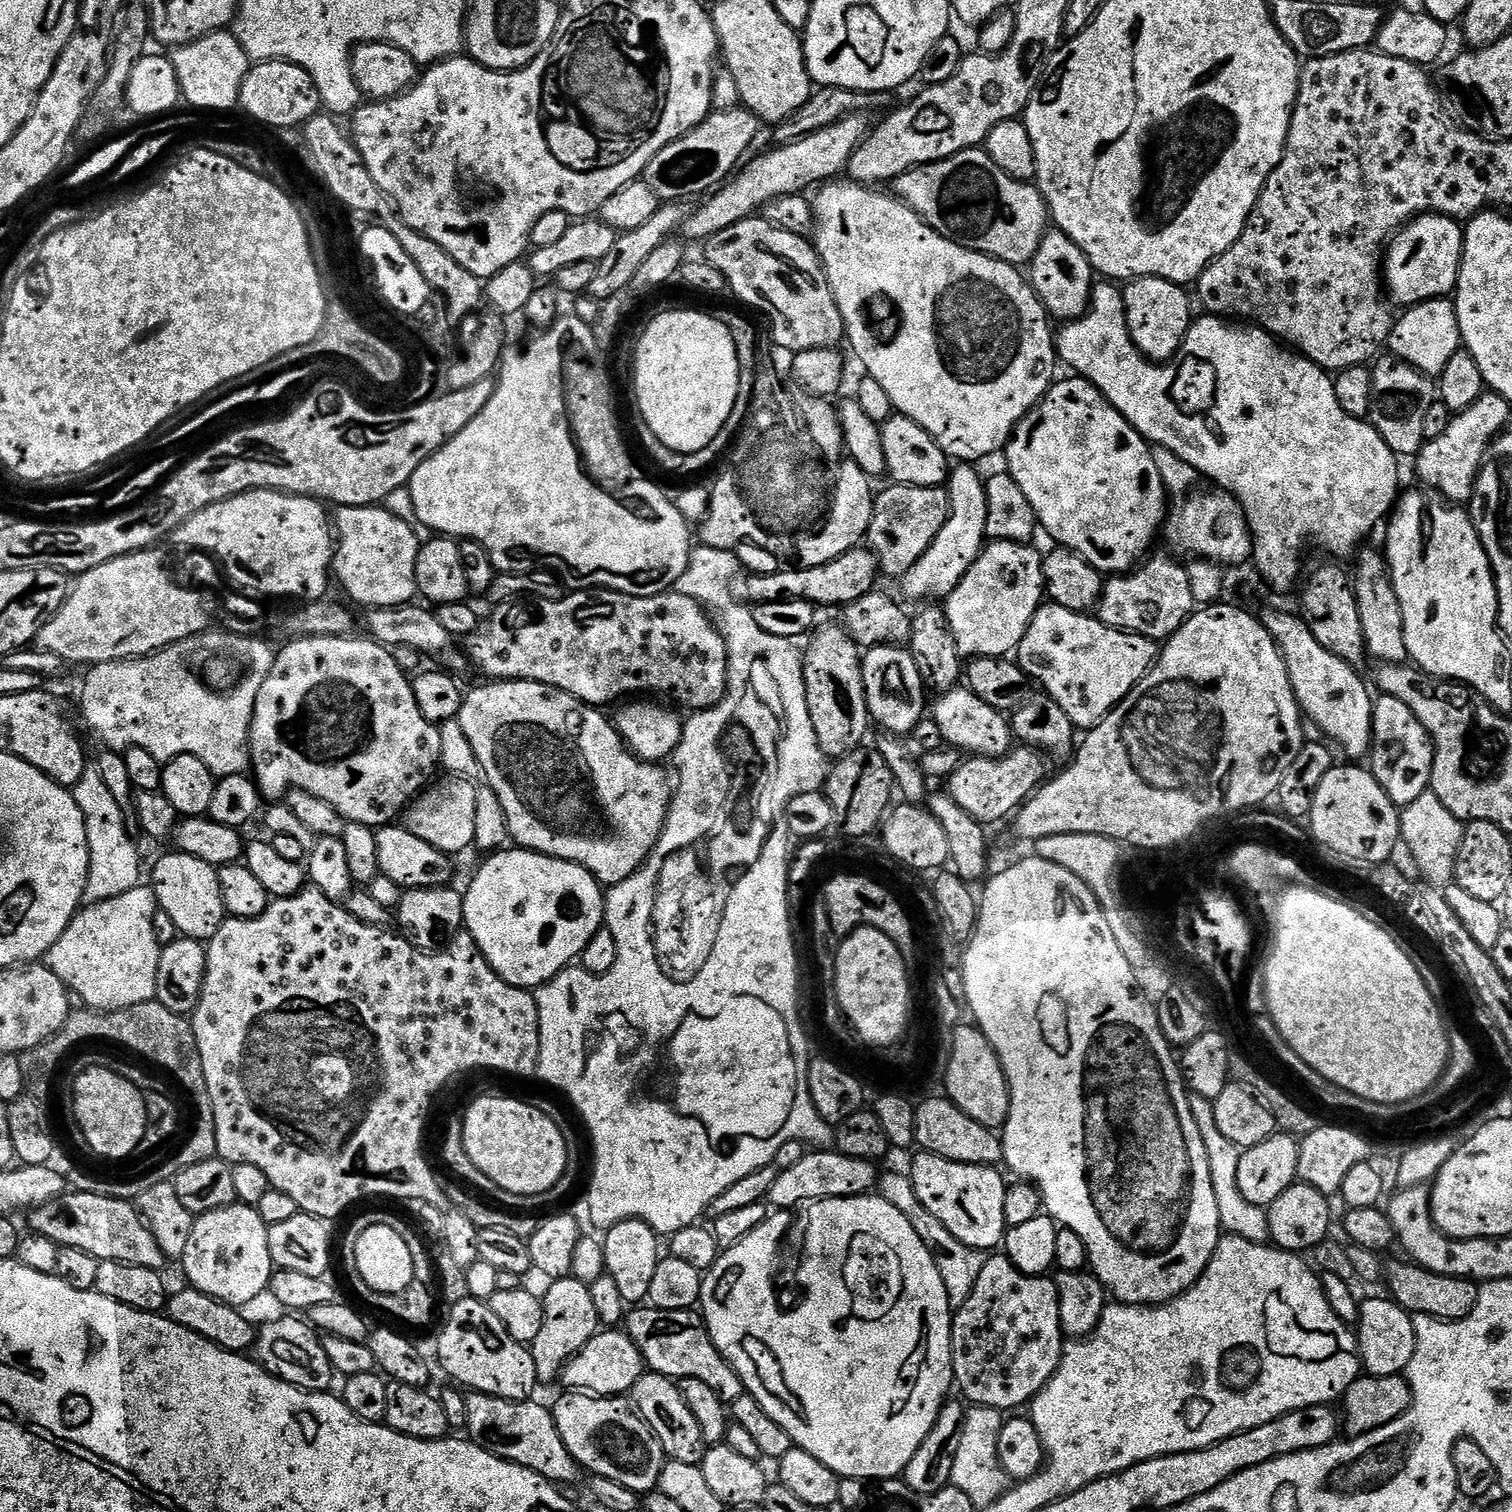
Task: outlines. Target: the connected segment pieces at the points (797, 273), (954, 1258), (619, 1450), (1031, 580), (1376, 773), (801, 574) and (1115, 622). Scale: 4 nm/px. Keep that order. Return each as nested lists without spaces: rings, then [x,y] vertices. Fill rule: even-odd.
[[[749,218],[722,230],[717,236],[707,241],[703,259],[714,270],[724,275],[724,283],[744,304],[757,308],[768,319],[772,327],[772,340],[788,354],[818,350],[819,348],[836,348],[845,339],[842,314],[836,305],[832,288],[828,285],[828,275],[824,273],[824,265],[820,253],[805,237],[790,234],[786,230],[776,228],[763,218]]]
[[[888,1172],[884,1176],[883,1173],[878,1180],[878,1194],[883,1200],[890,1202],[890,1206],[906,1214],[910,1226],[914,1226],[914,1234],[922,1238],[922,1242],[934,1258],[934,1266],[938,1266],[938,1274],[942,1274],[942,1283],[946,1285],[946,1298],[950,1306],[954,1310],[961,1308],[966,1298],[970,1298],[978,1282],[978,1274],[982,1274],[985,1253],[979,1248],[971,1248],[958,1242],[958,1238],[954,1238],[954,1234],[950,1234],[950,1230],[946,1230],[946,1226],[942,1226],[942,1222],[938,1222],[938,1218],[934,1218],[934,1214],[930,1214],[926,1206],[922,1206],[922,1202],[918,1202],[918,1194],[914,1194],[911,1175],[904,1173],[903,1176],[900,1172]]]
[[[569,1391],[568,1396],[560,1396],[556,1404],[551,1405],[552,1416],[558,1426],[558,1434],[562,1434],[562,1442],[570,1450],[581,1469],[587,1470],[592,1476],[610,1478],[610,1482],[618,1482],[626,1490],[637,1494],[655,1492],[660,1486],[660,1475],[666,1463],[664,1448],[660,1439],[652,1433],[652,1428],[627,1399],[614,1396],[593,1396],[583,1392]]]
[[[993,540],[985,543],[980,557],[966,570],[962,582],[946,597],[946,611],[954,642],[964,658],[1004,658],[1019,649],[1022,638],[1045,599],[1044,561],[1041,553],[1032,549],[1031,543],[1015,544]]]
[[[1381,695],[1372,706],[1370,771],[1397,806],[1414,802],[1432,782],[1432,740],[1414,710],[1393,696]]]
[[[861,546],[834,558],[834,562],[826,562],[826,566],[813,568],[793,566],[789,572],[781,570],[766,576],[749,575],[748,581],[744,584],[743,599],[753,605],[783,600],[809,600],[811,604],[817,606],[823,604],[843,606],[873,591],[877,587],[876,576],[878,577],[876,557],[867,547]]]
[[[1155,556],[1141,563],[1131,574],[1113,575],[1105,583],[1104,593],[1100,595],[1098,618],[1111,628],[1164,642],[1187,622],[1198,605],[1190,590],[1187,567],[1176,560]]]

